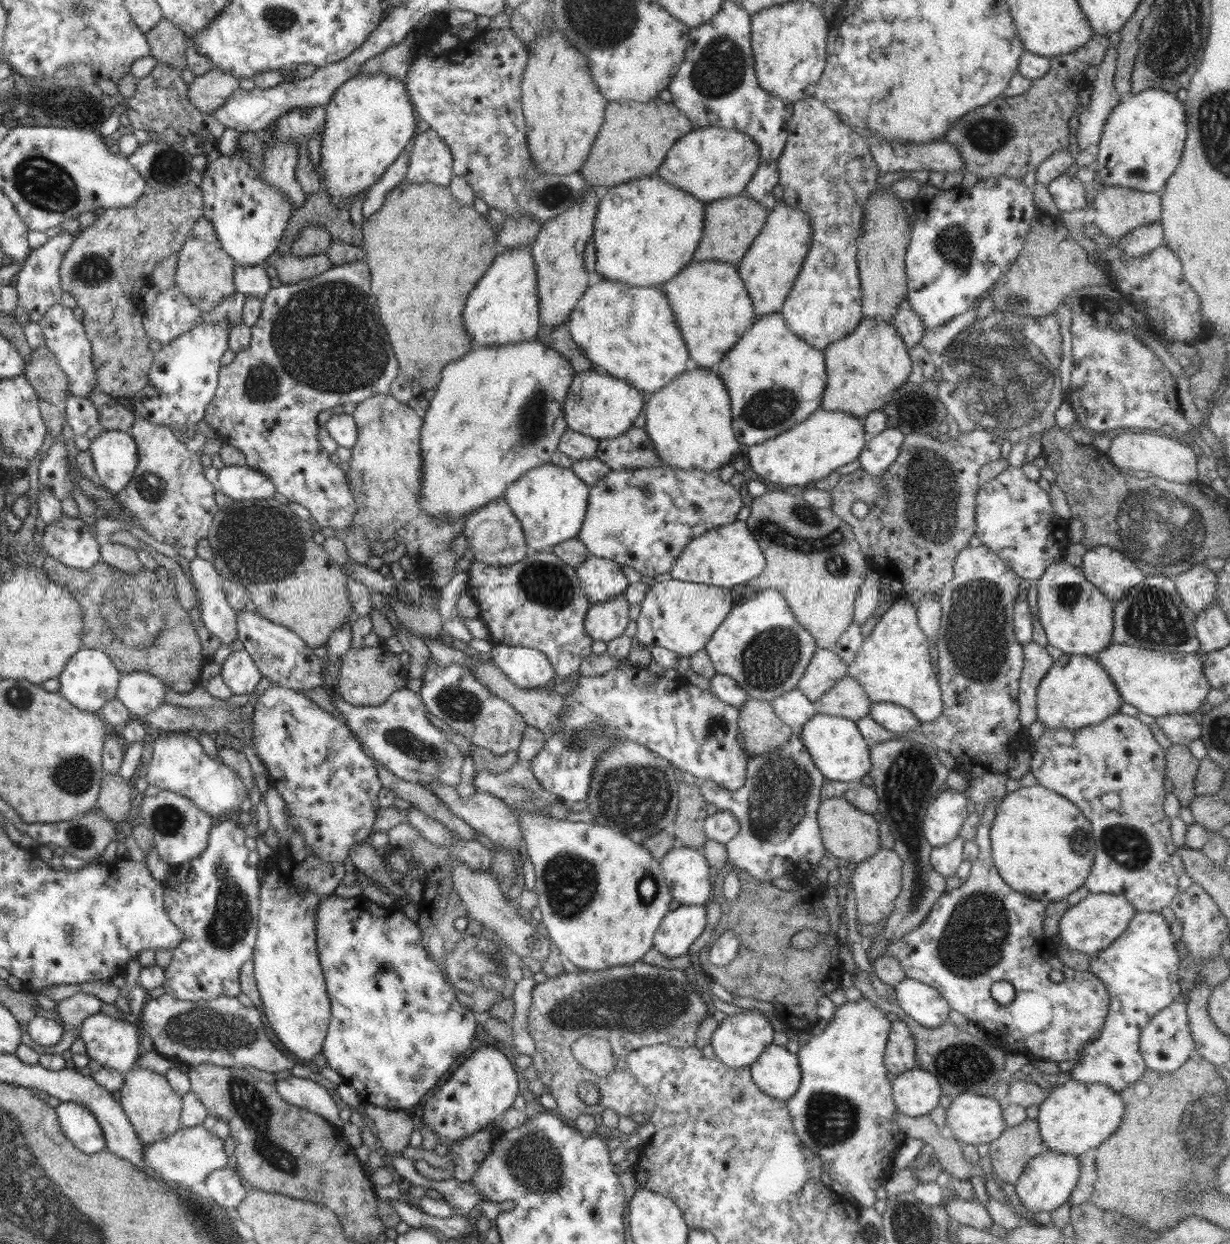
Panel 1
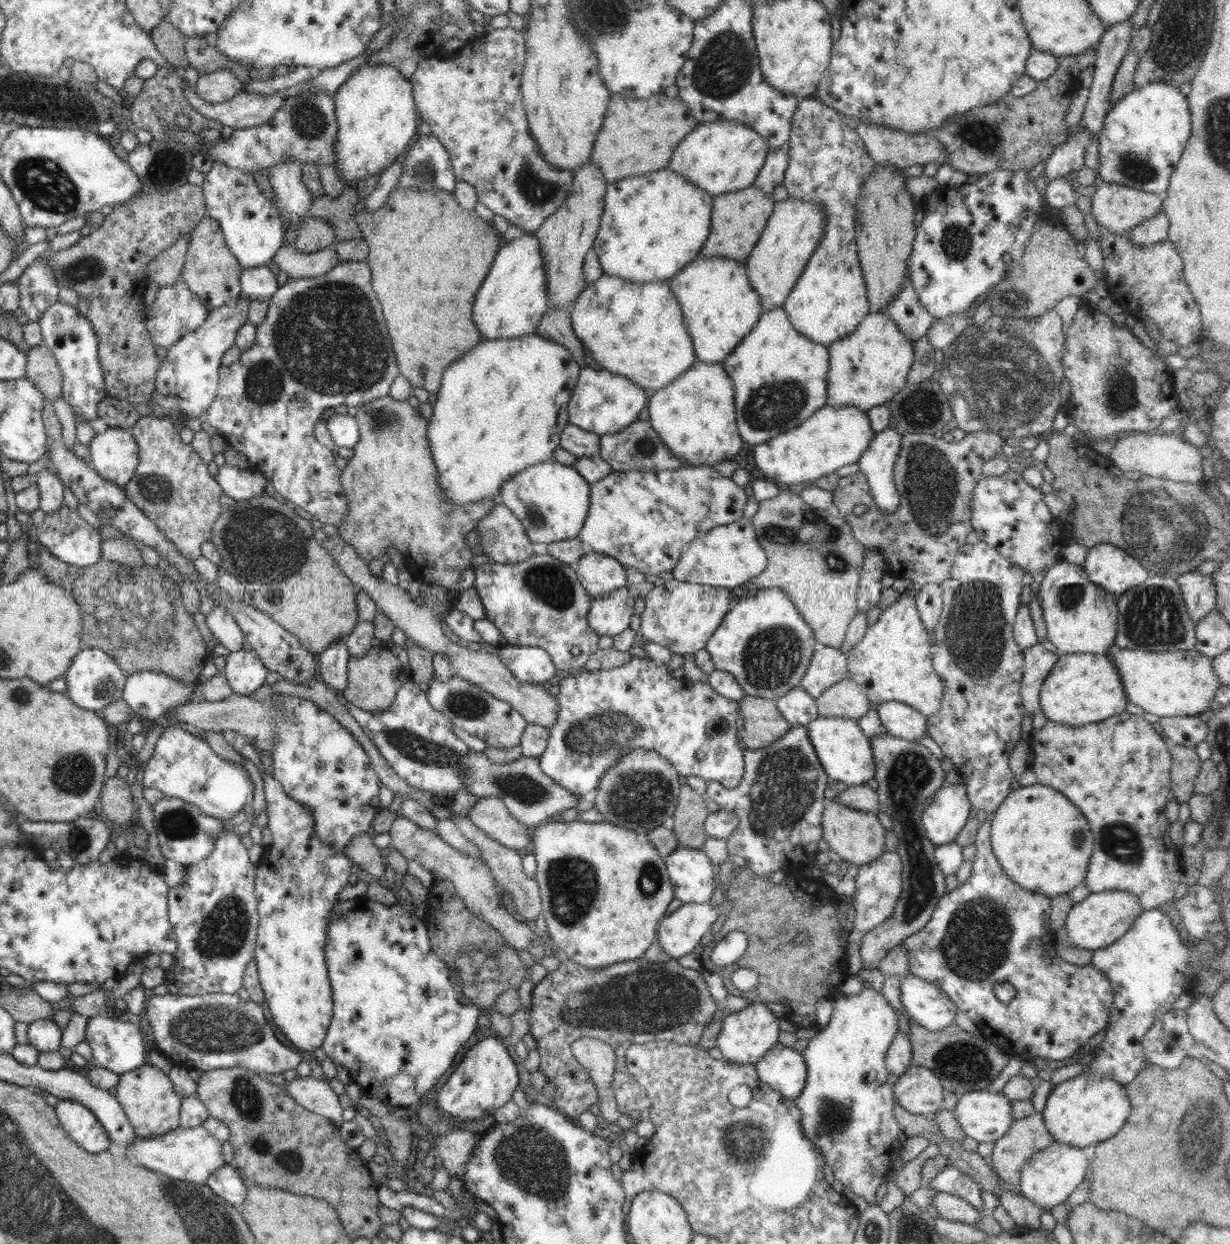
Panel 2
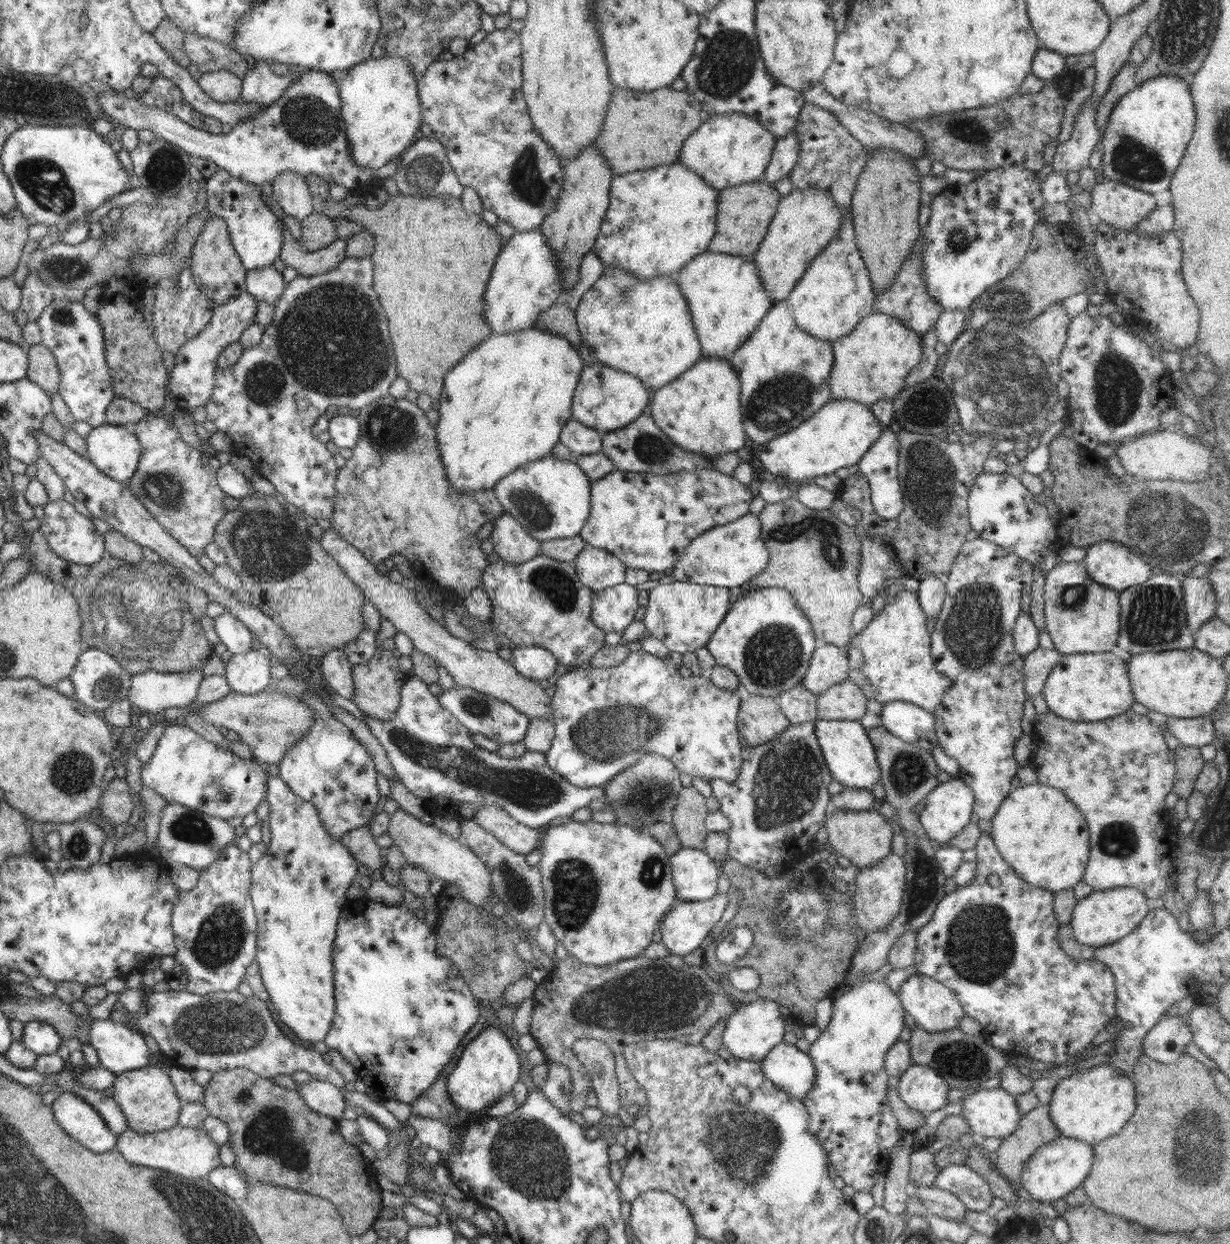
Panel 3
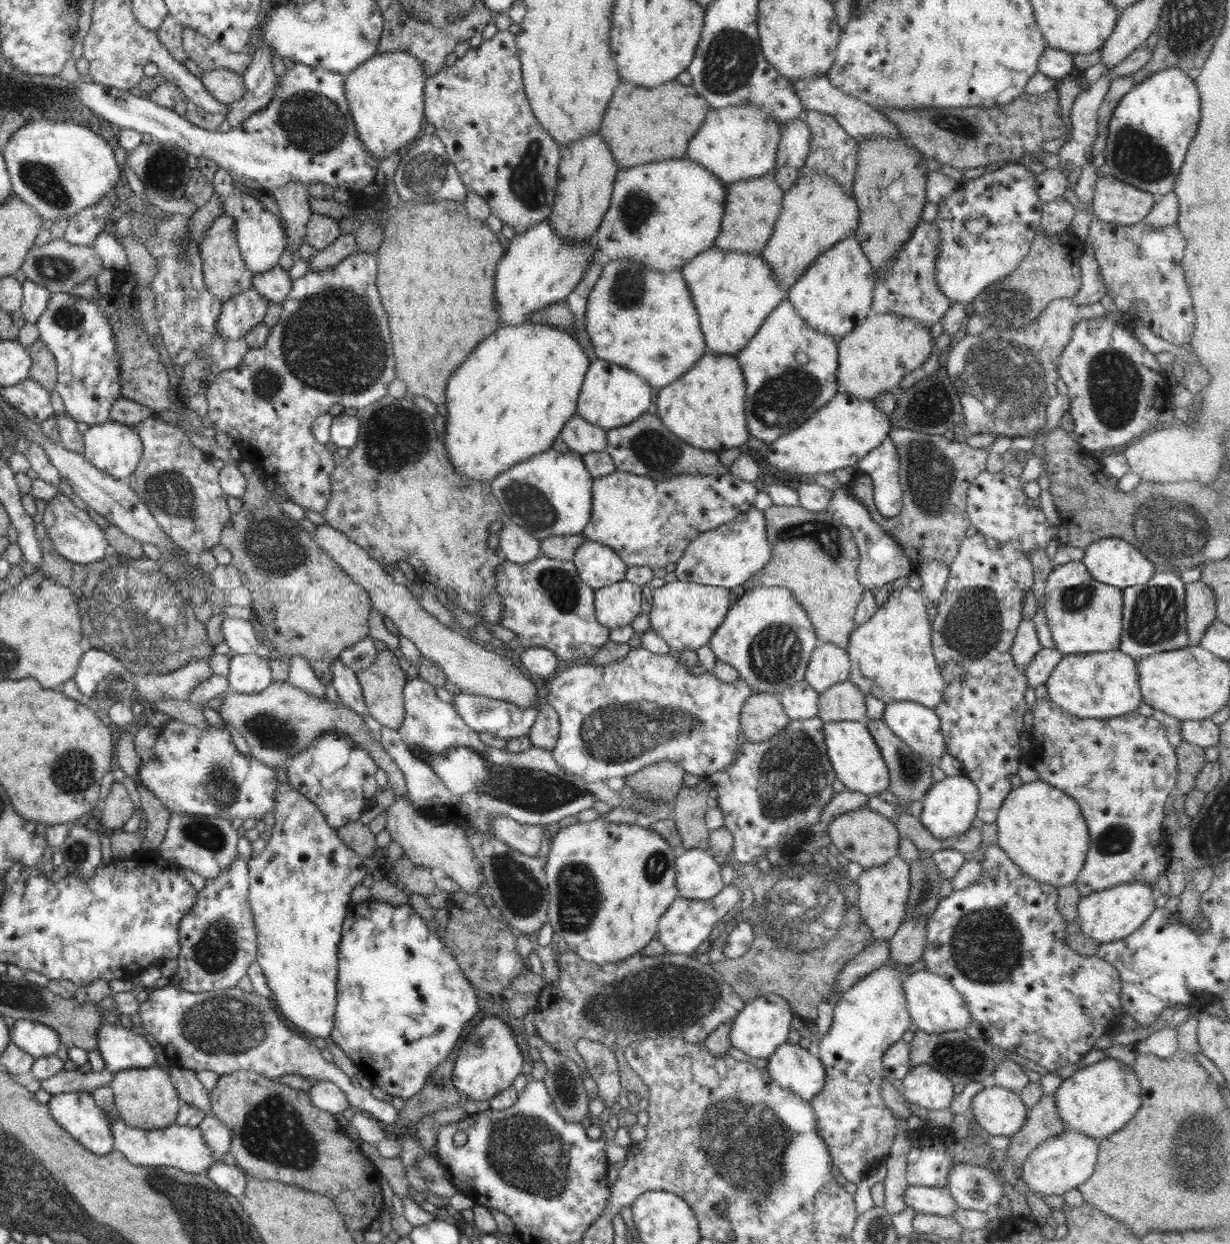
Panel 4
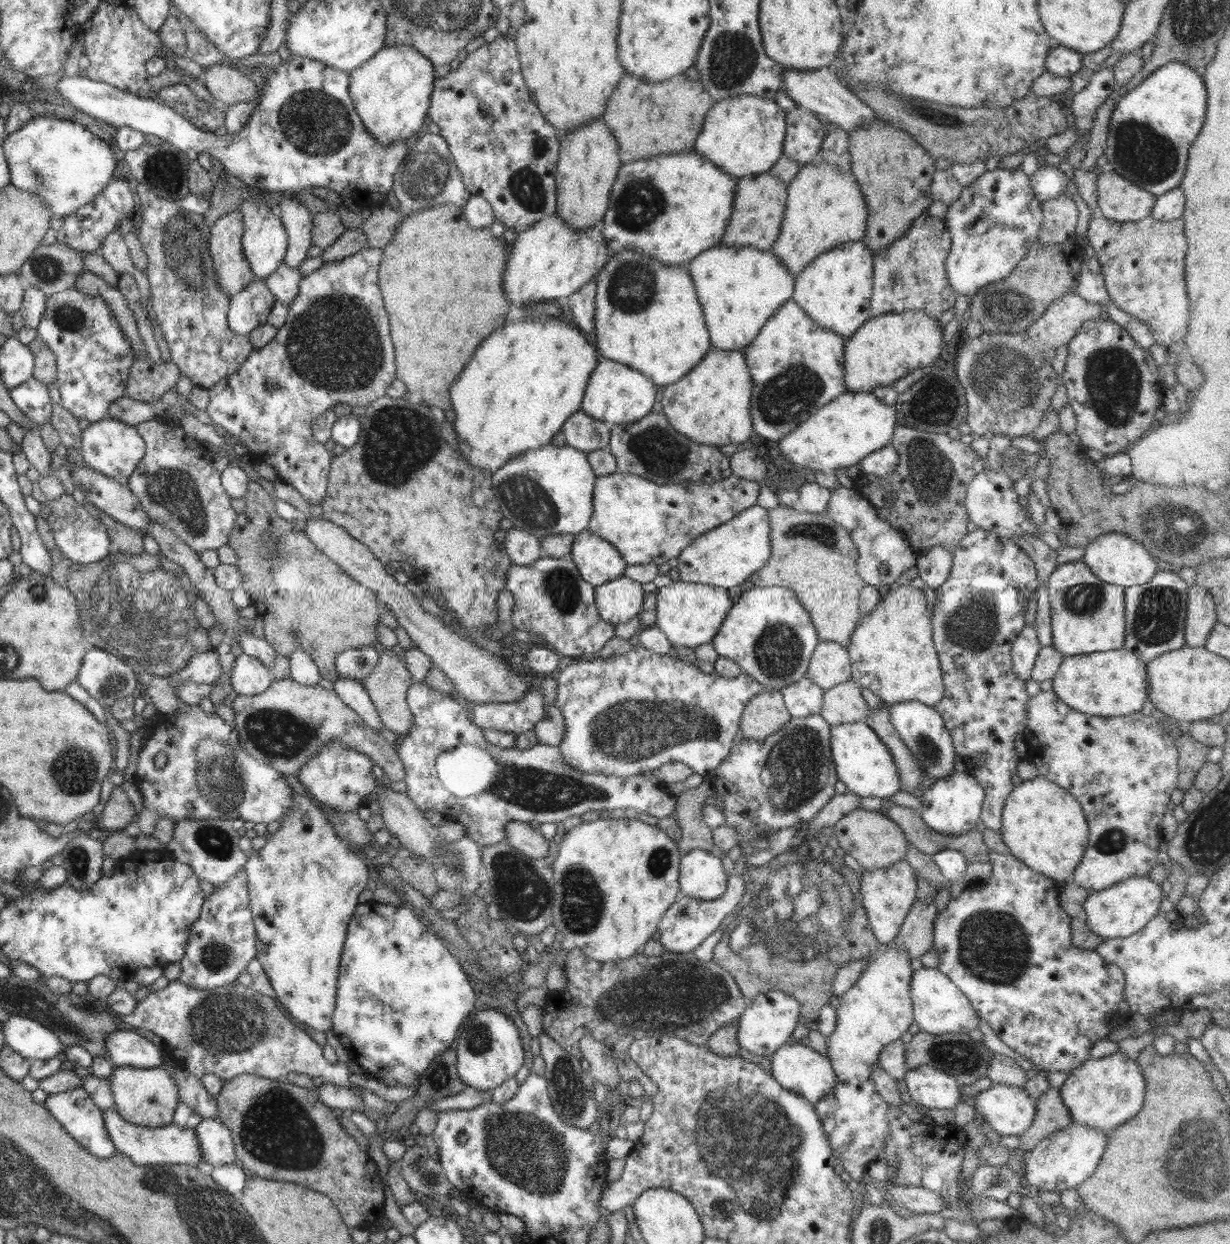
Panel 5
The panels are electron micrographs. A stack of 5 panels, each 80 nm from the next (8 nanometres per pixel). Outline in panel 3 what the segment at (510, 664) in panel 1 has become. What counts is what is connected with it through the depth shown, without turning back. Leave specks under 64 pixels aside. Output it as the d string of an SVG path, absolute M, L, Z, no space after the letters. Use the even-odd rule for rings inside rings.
M516 647L511 655L514 668L522 676L542 684L551 682L561 671L554 655L545 648Z

